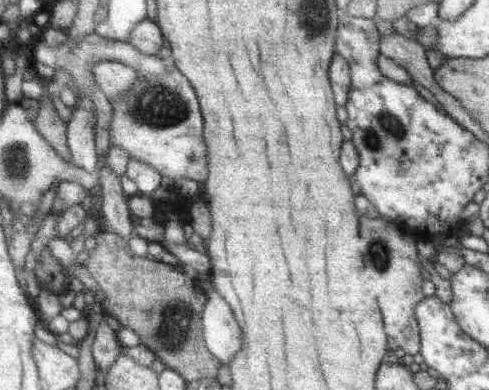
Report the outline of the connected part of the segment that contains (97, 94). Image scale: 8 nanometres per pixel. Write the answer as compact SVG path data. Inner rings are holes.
M94 32L85 35L80 41L66 41L58 47L48 47L48 44L42 40L34 45L32 50L32 60L48 65L55 70L68 71L70 77L72 77L73 89L78 89L80 92L86 90L91 95L95 107L96 121L111 121L112 108L108 99L94 84L94 78L92 78L92 72L90 72L90 67L94 63L98 61L117 61L135 69L141 75L157 75L158 77L167 71L167 63L158 53L152 55L141 54L128 42L110 41L96 35Z

